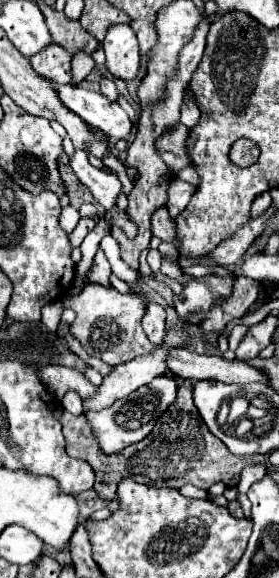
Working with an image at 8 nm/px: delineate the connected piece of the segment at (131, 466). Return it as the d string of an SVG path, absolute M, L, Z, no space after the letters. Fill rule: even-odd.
M185 380L179 386L177 400L171 408L159 416L151 434L147 434L141 442L127 446L123 452L105 454L99 446L95 436L91 436L89 424L83 414L73 416L71 412L63 412L61 418L63 436L67 440L67 454L89 462L95 470L95 492L101 500L115 500L117 482L121 478L133 478L135 482L153 486L153 488L181 488L185 484L193 484L197 488L209 490L215 482L225 482L227 486L237 486L239 474L245 464L259 462L259 454L251 456L233 456L219 438L215 438L205 422L201 420L191 394L191 382Z

